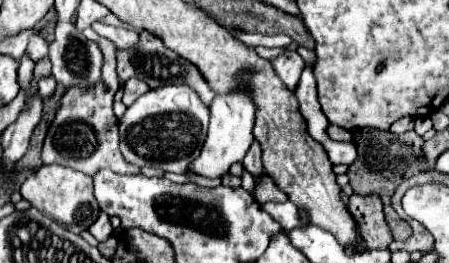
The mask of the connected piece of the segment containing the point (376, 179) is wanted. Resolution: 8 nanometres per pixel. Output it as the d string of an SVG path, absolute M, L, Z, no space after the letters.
M364 128L364 130L356 130L356 138L354 138L354 144L358 148L358 158L356 162L348 168L348 178L350 178L350 186L356 194L360 196L370 196L370 194L376 194L382 198L384 202L384 212L386 212L386 222L392 230L392 236L394 240L406 240L412 236L412 228L408 222L404 222L392 208L392 194L394 190L398 188L398 184L406 178L412 178L414 174L420 174L420 172L426 172L430 170L426 160L424 160L424 152L422 152L422 146L424 146L424 140L412 130L412 132L404 132L404 134L392 134L392 132L384 132L384 130L370 130L370 128Z

